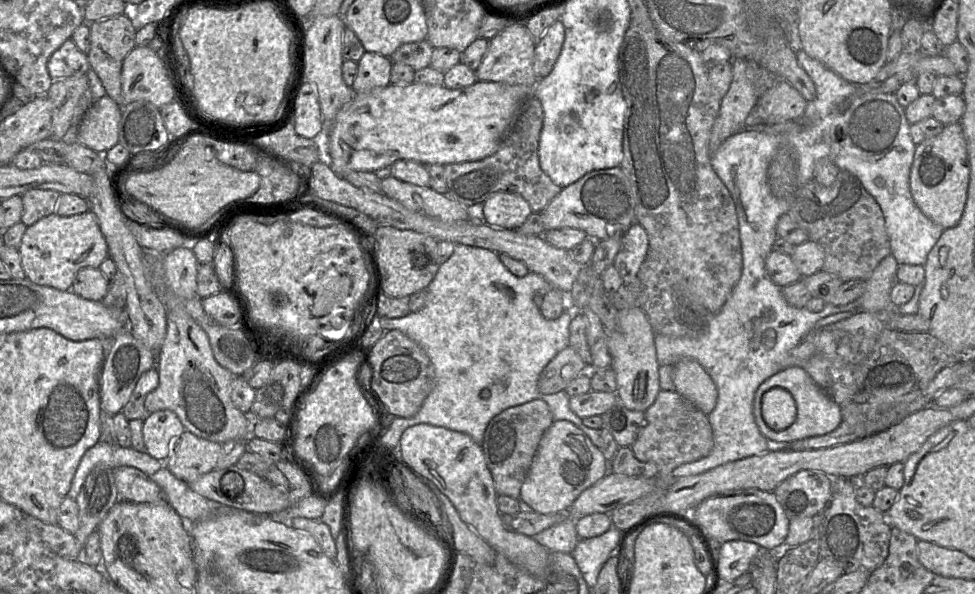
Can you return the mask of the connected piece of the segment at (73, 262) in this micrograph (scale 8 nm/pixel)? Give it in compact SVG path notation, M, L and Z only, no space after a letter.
M91 210L72 216L53 213L41 218L27 227L18 250L26 278L37 285L62 291L71 290L81 268L99 268L109 257L108 245L98 218Z

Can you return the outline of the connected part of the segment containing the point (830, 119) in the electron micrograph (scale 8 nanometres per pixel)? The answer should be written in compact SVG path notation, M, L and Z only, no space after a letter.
M803 49L796 52L796 59L812 79L816 89L815 98L808 101L801 117L801 128L780 134L743 128L727 138L711 154L713 170L730 192L736 208L742 249L742 273L739 281L720 311L711 316L706 331L699 337L671 337L658 333L654 337L660 366L674 366L682 359L693 359L710 375L718 391L717 404L707 415L713 430L713 450L700 460L675 468L674 478L699 475L728 462L762 456L773 450L773 445L761 434L753 414L754 395L758 387L766 379L785 369L785 358L788 353L810 331L821 330L828 325L850 318L855 313L847 311L838 315L846 311L846 306L836 306L831 303L827 303L819 312L811 312L805 307L795 308L786 302L782 288L771 280L765 268L765 260L777 239L778 219L788 212L796 193L808 181L814 179L814 167L819 159L829 158L840 170L847 170L857 176L866 191L877 201L885 219L891 254L899 265L924 266L929 253L944 231L941 226L923 214L911 195L910 172L916 145L910 135L910 123L906 118L905 108L899 104L895 94L858 93L861 84L853 84L843 79L823 63L810 57Z

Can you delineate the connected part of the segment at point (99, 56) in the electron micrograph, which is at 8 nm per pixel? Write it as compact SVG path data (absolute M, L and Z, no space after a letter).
M127 14L101 19L91 24L91 48L87 54L90 68L101 79L106 94L120 107L124 106L122 93L122 64L125 57L136 47L135 37L137 29Z

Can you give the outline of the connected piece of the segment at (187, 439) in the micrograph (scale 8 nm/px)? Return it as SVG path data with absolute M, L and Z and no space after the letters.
M186 430L179 437L172 439L168 460L160 462L165 462L165 466L175 477L189 483L217 467L221 450L221 443L198 437Z

